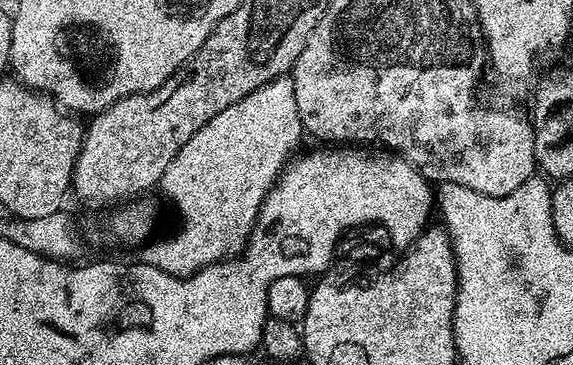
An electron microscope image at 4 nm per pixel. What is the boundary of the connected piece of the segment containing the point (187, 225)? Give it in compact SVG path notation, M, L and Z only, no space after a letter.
M287 75L257 87L237 103L213 115L213 119L202 125L183 144L181 151L177 151L169 167L165 167L165 175L159 180L158 188L163 189L172 207L179 212L183 226L176 231L175 237L163 237L160 241L144 244L142 264L157 267L174 277L191 277L206 265L215 265L224 258L236 256L250 238L265 195L275 185L302 137L305 137L305 130L297 115L295 85Z

